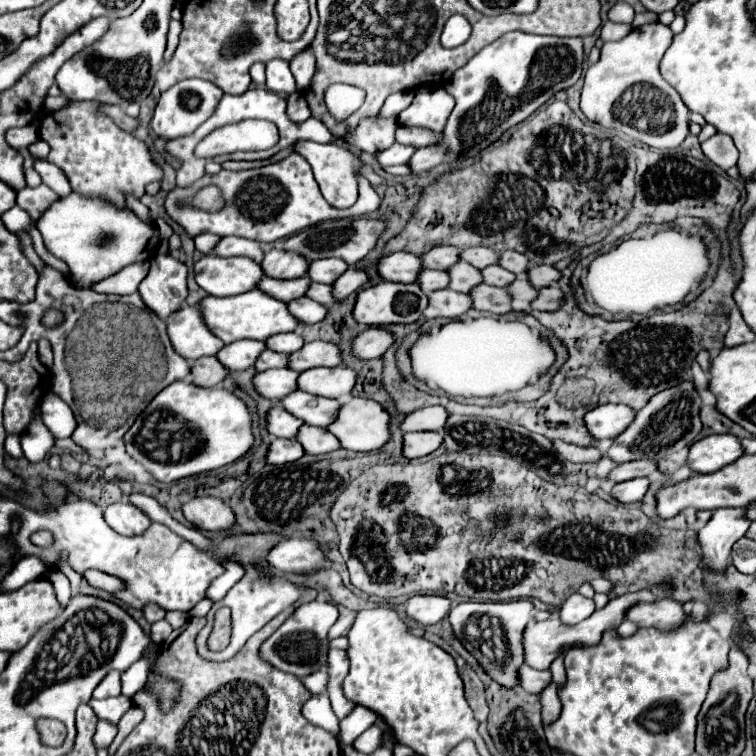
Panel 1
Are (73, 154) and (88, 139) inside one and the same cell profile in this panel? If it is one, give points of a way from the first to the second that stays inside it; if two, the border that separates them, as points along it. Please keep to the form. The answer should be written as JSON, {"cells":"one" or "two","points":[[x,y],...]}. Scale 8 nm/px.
{"cells":"one","points":[[79,147]]}

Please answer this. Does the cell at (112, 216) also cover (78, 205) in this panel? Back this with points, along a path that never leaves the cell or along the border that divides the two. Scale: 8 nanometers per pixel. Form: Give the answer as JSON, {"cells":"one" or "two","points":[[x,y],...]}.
{"cells":"one","points":[[93,216]]}

